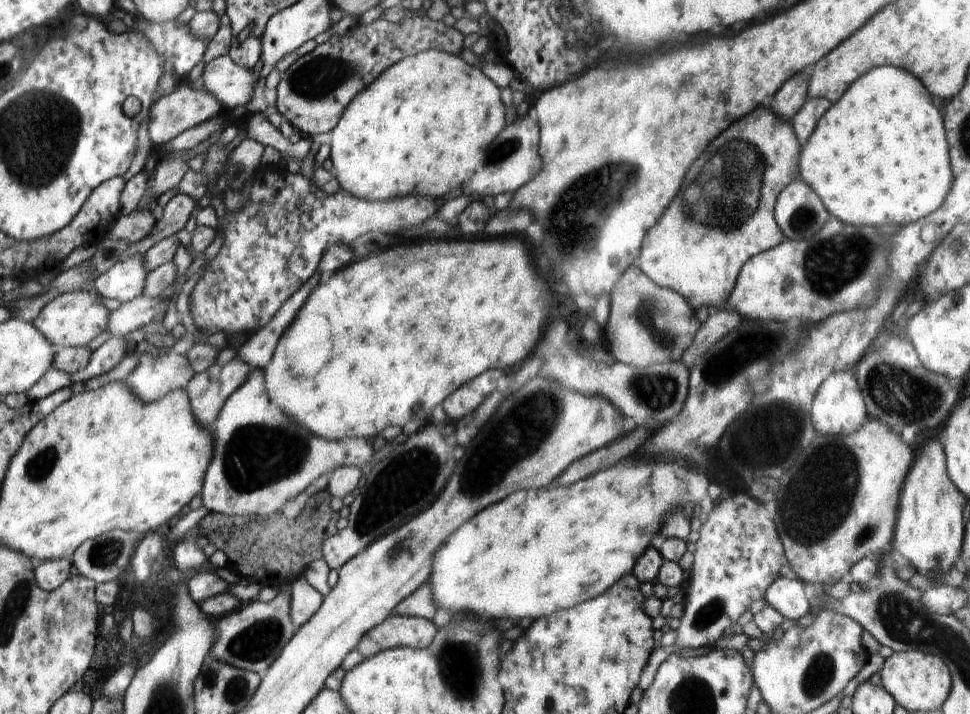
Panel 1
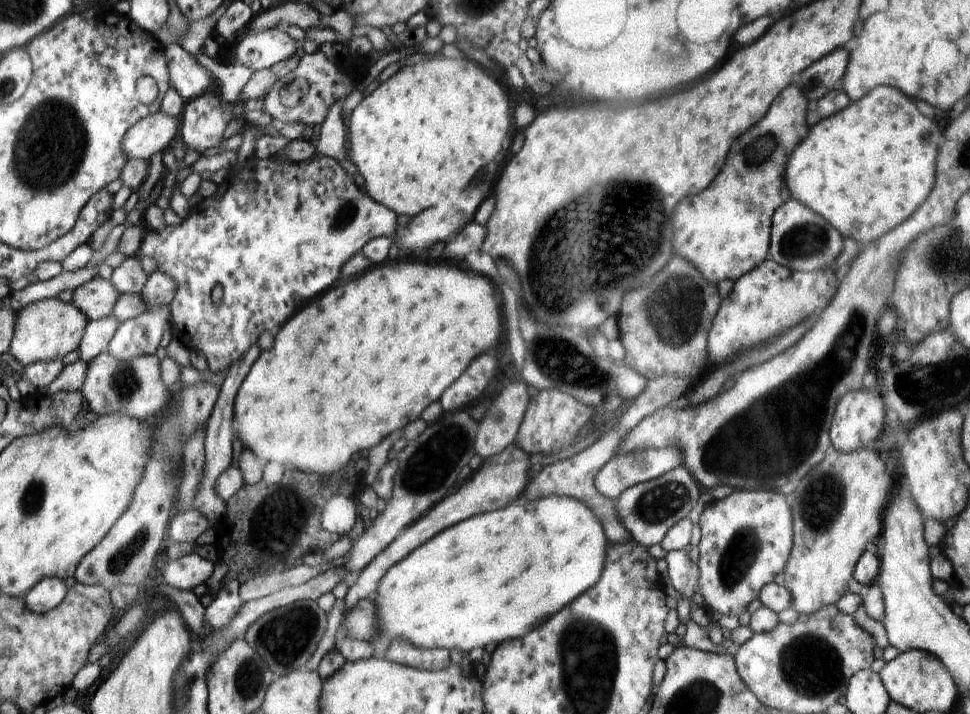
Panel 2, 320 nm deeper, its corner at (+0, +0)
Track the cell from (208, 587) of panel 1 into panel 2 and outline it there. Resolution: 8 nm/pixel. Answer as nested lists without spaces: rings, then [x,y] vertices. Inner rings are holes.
[[[197,553],[170,560],[159,570],[159,578],[181,591],[192,591],[198,584],[204,584],[214,570],[214,563]]]

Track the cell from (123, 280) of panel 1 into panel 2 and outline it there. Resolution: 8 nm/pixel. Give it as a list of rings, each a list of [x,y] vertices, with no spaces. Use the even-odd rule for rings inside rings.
[[[96,276],[73,290],[71,302],[87,315],[90,322],[110,317],[120,295],[110,280]]]

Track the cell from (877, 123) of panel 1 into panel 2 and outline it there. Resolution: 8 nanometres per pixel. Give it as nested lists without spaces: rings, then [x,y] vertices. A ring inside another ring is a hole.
[[[877,86],[874,90],[868,91],[868,94],[865,94],[864,98],[861,98],[858,102],[850,102],[840,112],[828,118],[823,118],[819,123],[809,127],[808,136],[796,146],[788,159],[788,164],[786,165],[787,187],[789,188],[792,199],[801,202],[804,206],[811,208],[815,213],[825,218],[830,223],[830,226],[838,230],[843,238],[848,237],[857,240],[860,244],[867,244],[870,241],[876,242],[883,234],[886,234],[888,231],[896,228],[901,222],[904,222],[927,199],[936,180],[934,160],[936,160],[940,144],[944,144],[942,130],[929,117],[922,116],[918,112],[918,108],[914,106],[914,102],[910,102],[896,88]]]

